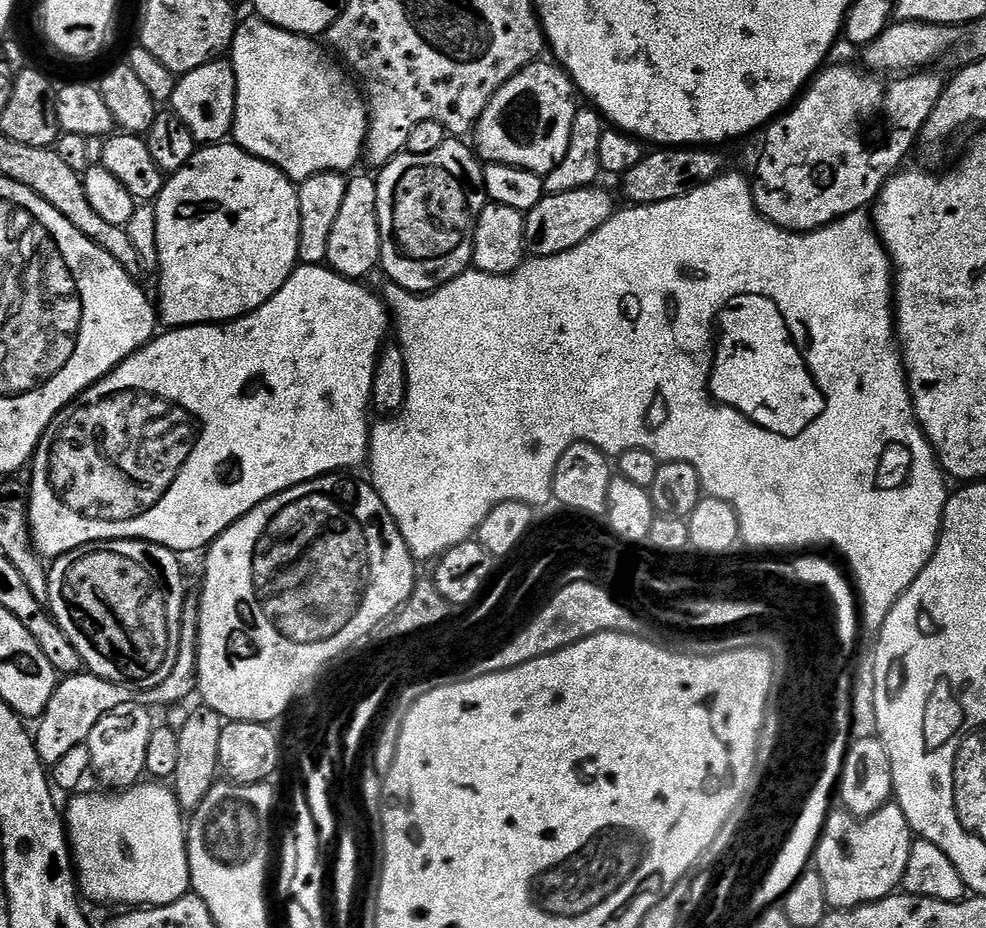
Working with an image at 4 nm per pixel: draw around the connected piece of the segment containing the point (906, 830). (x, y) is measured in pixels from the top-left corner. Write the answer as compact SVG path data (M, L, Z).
M894 802L863 818L851 816L843 810L829 811L814 853L814 868L822 874L822 886L826 886L829 909L857 908L859 904L873 904L876 900L885 900L887 896L893 895L904 883L906 862L910 862L913 839L914 833L910 822L906 822L906 814L902 814Z

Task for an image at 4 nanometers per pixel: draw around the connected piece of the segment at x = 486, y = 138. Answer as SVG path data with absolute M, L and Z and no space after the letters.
M544 63L527 64L522 71L514 74L514 78L510 78L510 82L498 89L494 98L490 98L474 129L474 148L481 161L547 174L558 162L562 162L562 158L566 158L566 150L570 146L570 126L574 126L574 114L578 111L578 89L563 68L555 63Z

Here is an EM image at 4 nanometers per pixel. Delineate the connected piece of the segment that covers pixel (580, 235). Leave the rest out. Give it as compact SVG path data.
M600 186L570 190L566 194L545 194L524 217L524 247L533 257L553 256L566 250L574 250L578 242L586 242L602 222L612 216L612 196L603 192Z

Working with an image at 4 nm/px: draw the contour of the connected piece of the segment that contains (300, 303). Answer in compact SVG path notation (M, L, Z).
M305 264L297 267L282 290L278 290L278 294L258 310L219 324L190 324L187 328L161 331L146 347L139 348L110 374L77 396L52 419L30 461L32 489L26 493L26 501L32 547L44 558L65 556L67 552L84 544L93 544L95 540L145 540L161 544L177 554L196 552L199 548L204 550L231 524L238 522L238 518L279 492L316 480L319 476L356 470L352 468L365 463L370 443L368 412L372 403L376 357L386 343L384 335L390 332L390 309L377 293L376 297L364 286L339 276L327 266Z

